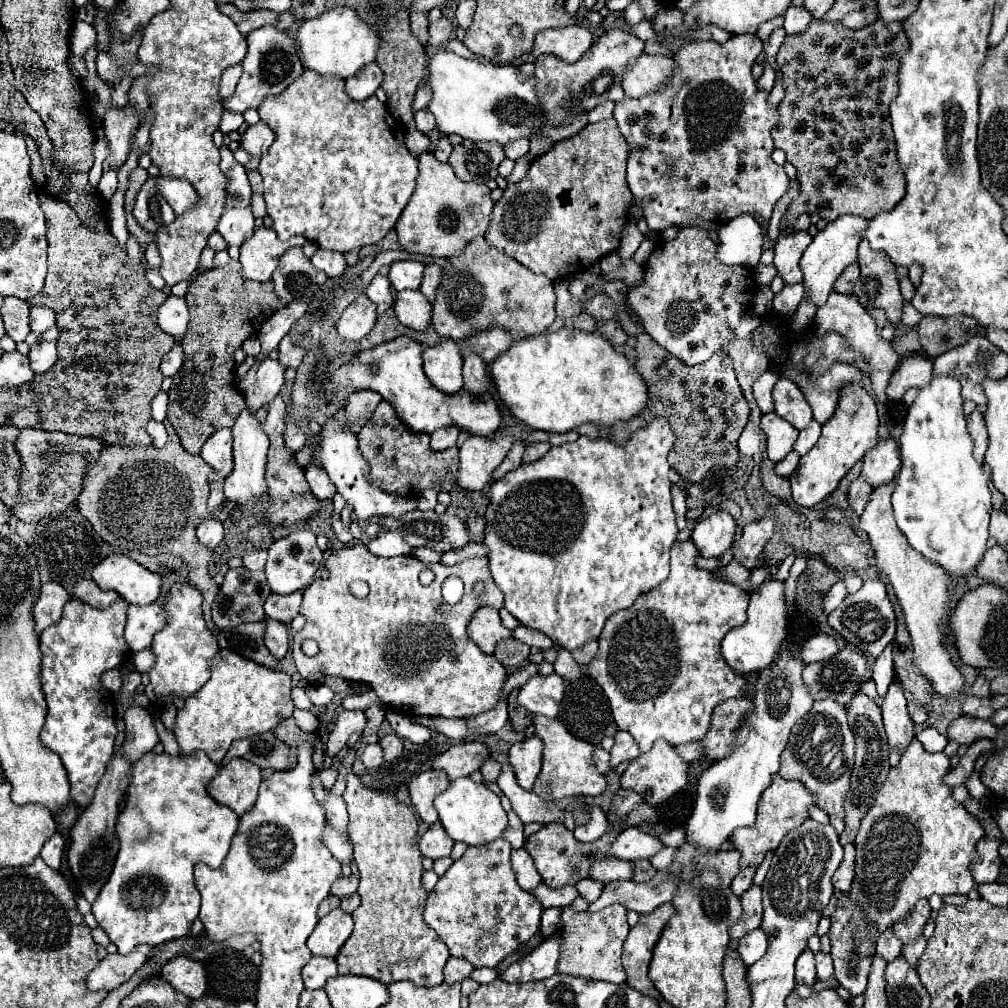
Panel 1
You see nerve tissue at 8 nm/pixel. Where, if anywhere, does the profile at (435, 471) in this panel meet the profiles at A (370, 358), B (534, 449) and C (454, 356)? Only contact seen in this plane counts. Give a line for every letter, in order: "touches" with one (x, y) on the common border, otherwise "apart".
A: touches (402, 420)
B: apart
C: apart

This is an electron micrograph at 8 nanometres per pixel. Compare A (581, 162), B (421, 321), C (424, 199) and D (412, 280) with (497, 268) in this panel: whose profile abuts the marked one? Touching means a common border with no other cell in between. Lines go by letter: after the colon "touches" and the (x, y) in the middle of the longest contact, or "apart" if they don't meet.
A: touches (517, 260)
B: touches (431, 315)
C: touches (466, 246)
D: apart

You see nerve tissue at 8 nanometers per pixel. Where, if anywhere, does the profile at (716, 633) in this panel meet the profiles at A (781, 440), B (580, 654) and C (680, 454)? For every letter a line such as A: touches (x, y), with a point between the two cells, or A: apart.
A: apart
B: touches (595, 651)
C: apart

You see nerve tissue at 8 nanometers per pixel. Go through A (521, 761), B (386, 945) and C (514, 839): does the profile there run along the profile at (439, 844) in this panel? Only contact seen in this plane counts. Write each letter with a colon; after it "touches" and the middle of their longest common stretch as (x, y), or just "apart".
A: apart
B: touches (419, 850)
C: apart

